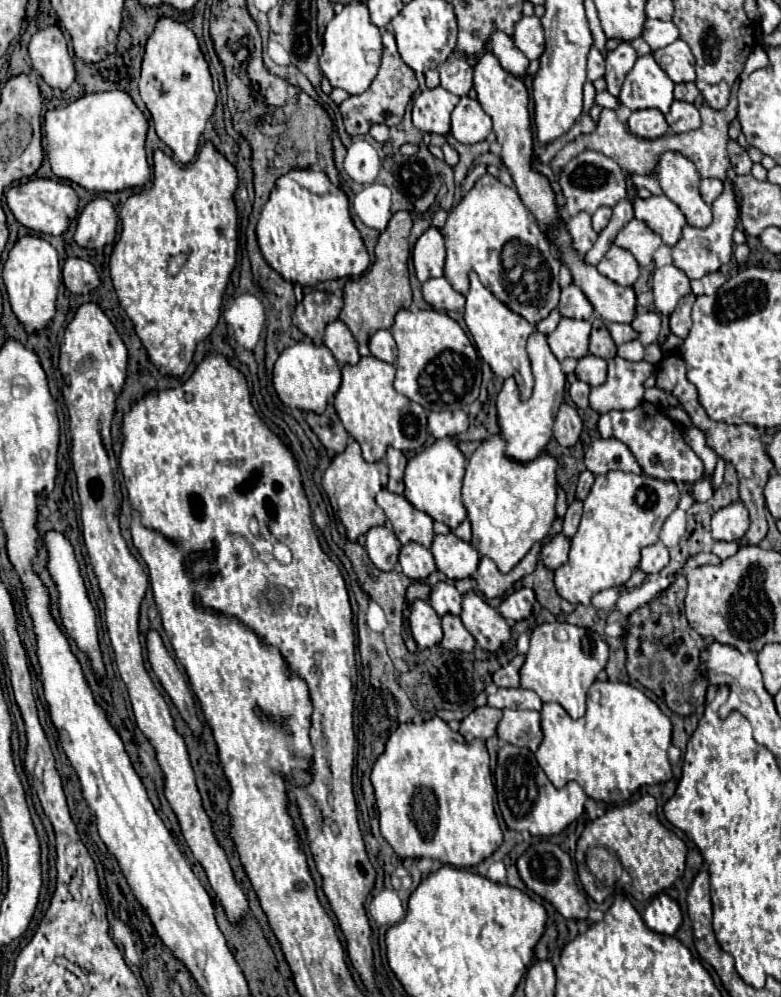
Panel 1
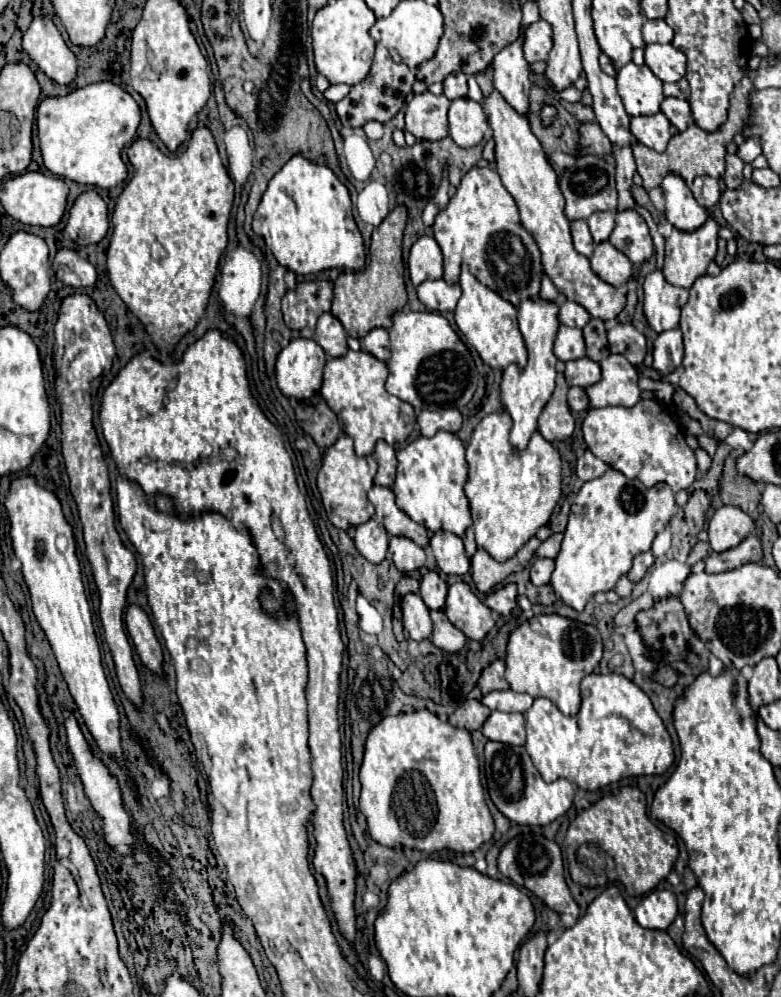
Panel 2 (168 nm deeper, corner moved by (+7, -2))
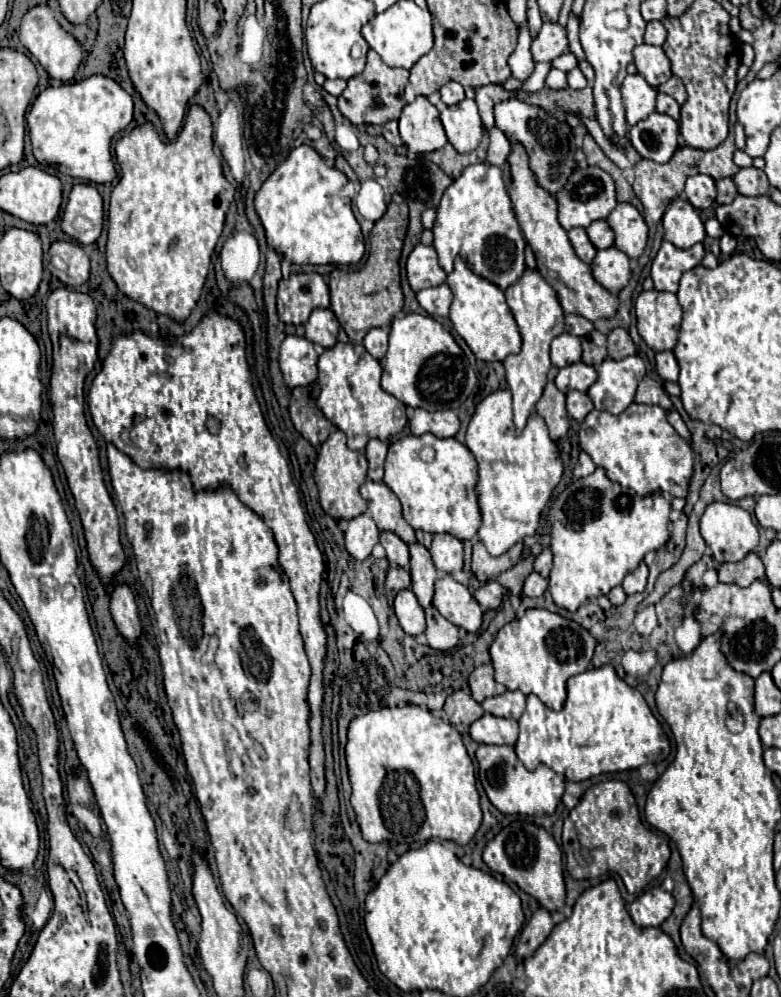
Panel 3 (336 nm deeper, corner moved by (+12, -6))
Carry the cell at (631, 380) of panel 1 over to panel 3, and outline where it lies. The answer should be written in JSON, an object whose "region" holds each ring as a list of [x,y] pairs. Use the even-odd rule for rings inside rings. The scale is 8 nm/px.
{"region":[[[640,356],[624,360],[606,358],[598,366],[598,380],[590,386],[588,396],[596,410],[620,414],[634,402],[636,386],[646,376],[646,366]]]}

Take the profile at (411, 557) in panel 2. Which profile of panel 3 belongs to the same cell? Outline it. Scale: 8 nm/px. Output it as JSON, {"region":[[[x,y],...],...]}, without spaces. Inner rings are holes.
{"region":[[[382,532],[380,534],[380,544],[386,548],[386,558],[392,564],[398,564],[402,568],[408,568],[410,564],[410,552],[408,552],[408,544],[404,544],[396,534],[392,532]]]}

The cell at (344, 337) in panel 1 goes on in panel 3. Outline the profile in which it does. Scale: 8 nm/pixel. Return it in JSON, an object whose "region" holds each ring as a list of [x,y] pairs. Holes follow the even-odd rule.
{"region":[[[314,310],[306,324],[306,338],[322,348],[332,348],[338,342],[338,330],[340,324],[332,310]]]}

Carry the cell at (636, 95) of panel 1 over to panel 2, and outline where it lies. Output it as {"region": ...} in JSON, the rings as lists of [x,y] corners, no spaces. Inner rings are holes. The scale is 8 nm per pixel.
{"region":[[[629,62],[627,66],[623,66],[619,72],[617,72],[617,90],[619,90],[619,96],[625,104],[625,110],[629,116],[649,116],[649,114],[657,114],[659,112],[659,106],[663,102],[663,88],[661,88],[661,80],[643,64],[643,66],[637,66],[633,62]]]}

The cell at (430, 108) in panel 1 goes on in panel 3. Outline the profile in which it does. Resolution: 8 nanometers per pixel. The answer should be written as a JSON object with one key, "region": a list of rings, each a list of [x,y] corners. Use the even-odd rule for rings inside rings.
{"region":[[[418,96],[412,104],[406,104],[398,122],[400,136],[410,152],[434,152],[448,142],[438,108],[426,96]]]}

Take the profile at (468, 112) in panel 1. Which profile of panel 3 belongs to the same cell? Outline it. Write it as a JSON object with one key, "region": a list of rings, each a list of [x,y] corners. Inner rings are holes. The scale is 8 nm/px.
{"region":[[[462,100],[452,106],[442,106],[440,120],[444,124],[448,142],[458,152],[476,150],[476,146],[484,136],[484,128],[474,100]]]}

